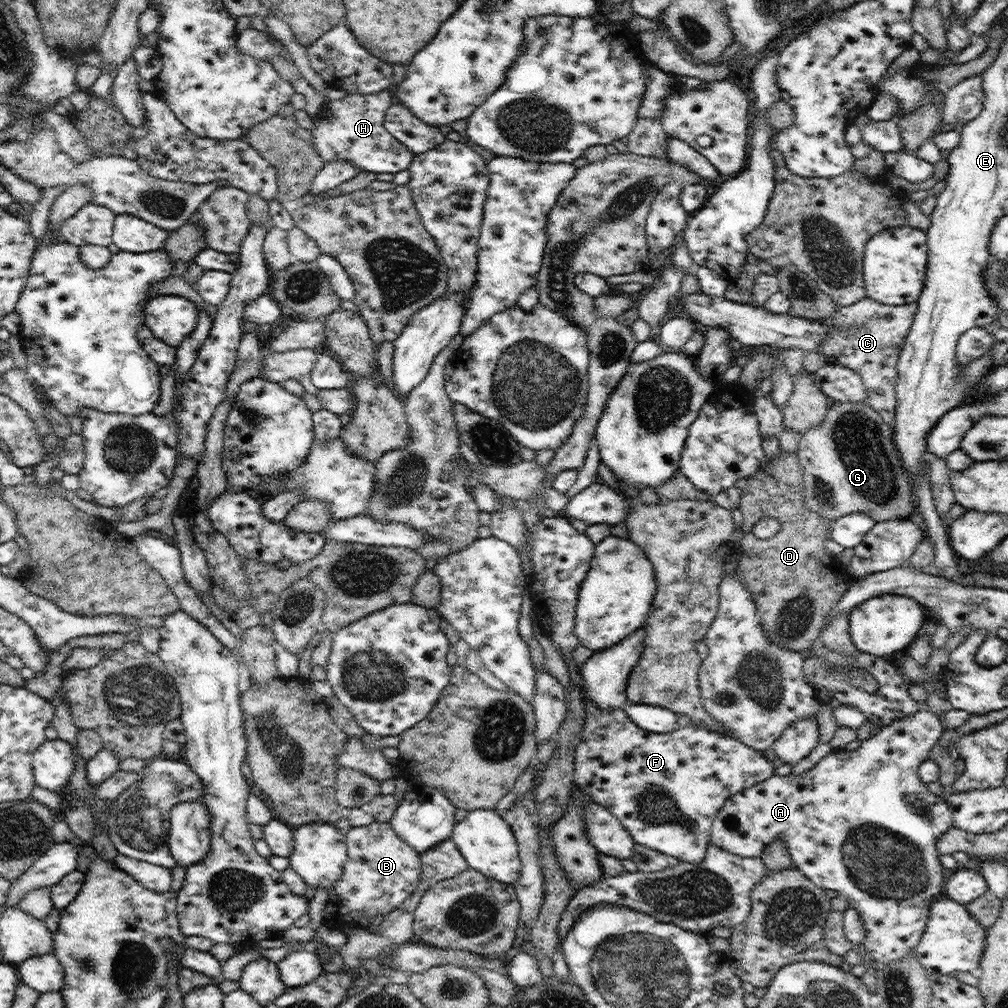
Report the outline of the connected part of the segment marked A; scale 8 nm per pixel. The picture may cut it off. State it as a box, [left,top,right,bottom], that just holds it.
[711,708,955,970]

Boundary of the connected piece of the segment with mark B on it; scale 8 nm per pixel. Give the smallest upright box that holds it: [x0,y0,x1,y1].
[323,822,420,934]

